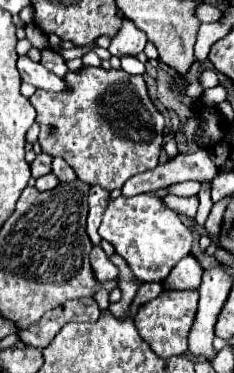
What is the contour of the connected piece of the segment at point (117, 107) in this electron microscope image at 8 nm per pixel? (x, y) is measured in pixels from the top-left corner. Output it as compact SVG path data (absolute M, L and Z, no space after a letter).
M86 66L80 72L68 72L64 80L70 86L70 90L58 94L36 90L28 98L36 110L36 122L40 124L38 142L42 146L42 152L64 158L74 168L80 180L98 184L106 190L122 188L128 178L158 166L158 158L164 146L164 138L162 138L164 116L152 104L142 76L130 76L124 70L104 70L104 68Z

